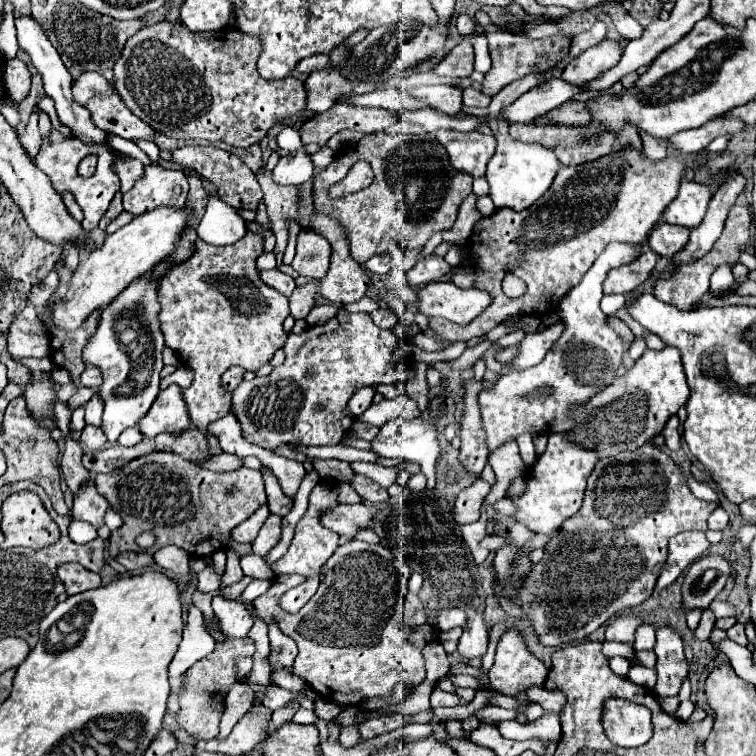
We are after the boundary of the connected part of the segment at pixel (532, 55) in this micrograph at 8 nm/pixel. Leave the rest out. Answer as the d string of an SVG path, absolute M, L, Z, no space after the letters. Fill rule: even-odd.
M478 10L474 14L476 18L476 24L480 24L484 30L486 30L486 36L488 36L488 44L490 44L490 56L492 56L492 70L484 76L484 82L482 82L482 92L488 94L488 96L494 96L496 92L500 92L504 86L508 86L510 82L518 80L518 78L524 78L526 74L532 74L532 72L540 72L540 70L548 70L552 66L556 66L558 62L562 62L568 52L570 52L570 44L572 44L572 36L566 34L566 32L560 32L556 36L550 36L550 38L540 38L540 40L532 40L524 34L516 34L516 32L506 32L504 28L492 24L490 16L482 10Z

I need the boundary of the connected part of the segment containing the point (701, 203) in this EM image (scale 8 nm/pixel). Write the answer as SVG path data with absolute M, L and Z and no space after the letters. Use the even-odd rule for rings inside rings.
M682 180L680 192L663 212L663 219L669 224L694 228L704 218L711 198L710 188L706 184ZM682 190L694 190L694 192L682 192Z

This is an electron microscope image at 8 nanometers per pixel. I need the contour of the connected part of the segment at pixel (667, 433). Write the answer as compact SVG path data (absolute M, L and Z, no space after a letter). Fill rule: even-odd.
M672 416L672 418L666 422L666 426L664 426L664 430L662 430L662 436L664 436L664 440L666 440L666 446L668 446L670 450L678 450L678 448L680 448L678 416Z

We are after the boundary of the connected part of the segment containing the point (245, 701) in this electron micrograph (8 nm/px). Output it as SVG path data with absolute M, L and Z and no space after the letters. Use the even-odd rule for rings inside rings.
M236 682L226 697L226 708L220 722L220 733L218 738L227 737L233 726L252 707L255 696L255 688L249 683Z

